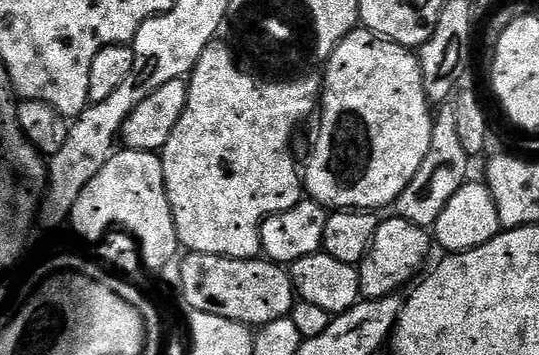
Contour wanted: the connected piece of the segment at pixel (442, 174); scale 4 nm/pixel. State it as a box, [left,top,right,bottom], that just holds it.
[392,104,472,228]

